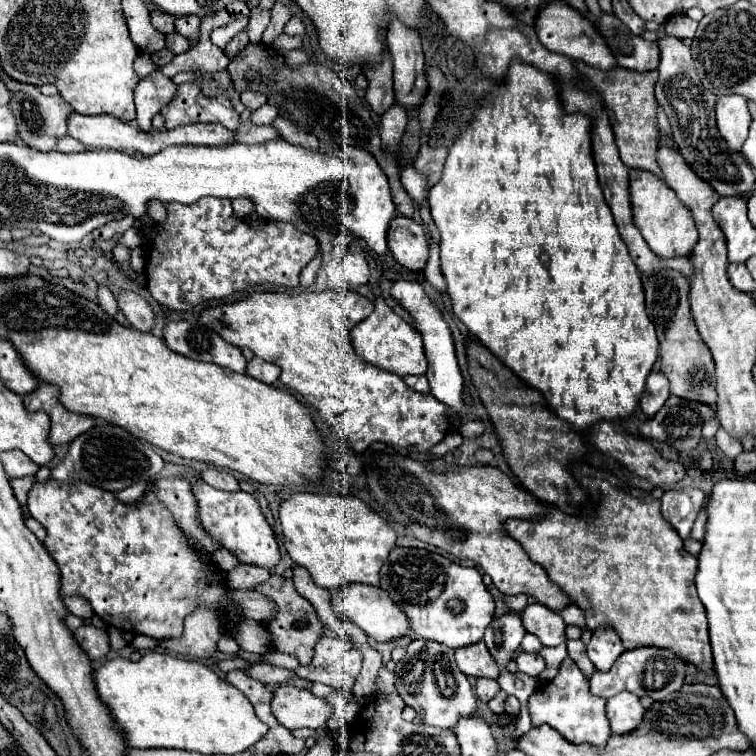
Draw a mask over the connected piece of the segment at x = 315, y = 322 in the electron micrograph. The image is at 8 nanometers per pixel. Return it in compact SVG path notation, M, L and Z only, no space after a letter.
M321 291L321 293L253 293L249 299L211 307L201 313L199 323L217 331L225 341L251 349L257 357L281 367L281 383L305 397L305 401L319 411L319 415L335 429L341 443L349 443L355 453L365 451L371 443L383 441L399 445L407 451L427 451L437 445L449 431L447 405L433 395L411 391L405 381L381 367L363 361L351 341L351 329L371 315L375 303L355 291Z

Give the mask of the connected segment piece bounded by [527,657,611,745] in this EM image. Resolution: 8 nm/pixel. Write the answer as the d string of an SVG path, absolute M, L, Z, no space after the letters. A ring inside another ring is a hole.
M569 657L561 663L561 669L557 677L549 683L541 683L539 691L531 695L527 701L527 709L531 715L533 727L549 725L555 731L559 731L569 743L591 743L591 745L603 745L611 737L611 727L607 723L605 713L605 699L591 695L589 681L581 673L581 669L571 661Z

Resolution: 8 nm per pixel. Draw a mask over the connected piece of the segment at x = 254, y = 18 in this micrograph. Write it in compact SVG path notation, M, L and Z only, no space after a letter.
M259 7L251 9L251 35L253 35L253 43L261 39L261 33L265 31L269 23L269 11L259 11Z

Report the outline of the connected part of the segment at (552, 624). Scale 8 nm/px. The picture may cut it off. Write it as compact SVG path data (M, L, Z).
M539 603L527 605L527 609L523 613L523 625L529 633L539 637L543 647L557 647L567 641L567 637L565 637L567 625L563 623L561 615L555 611L549 611L547 607L543 607Z

